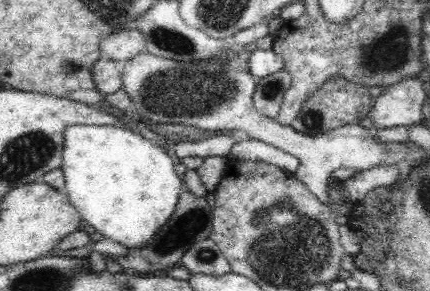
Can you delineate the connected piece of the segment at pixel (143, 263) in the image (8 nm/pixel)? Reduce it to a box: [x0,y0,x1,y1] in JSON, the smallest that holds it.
[101,190,212,275]

